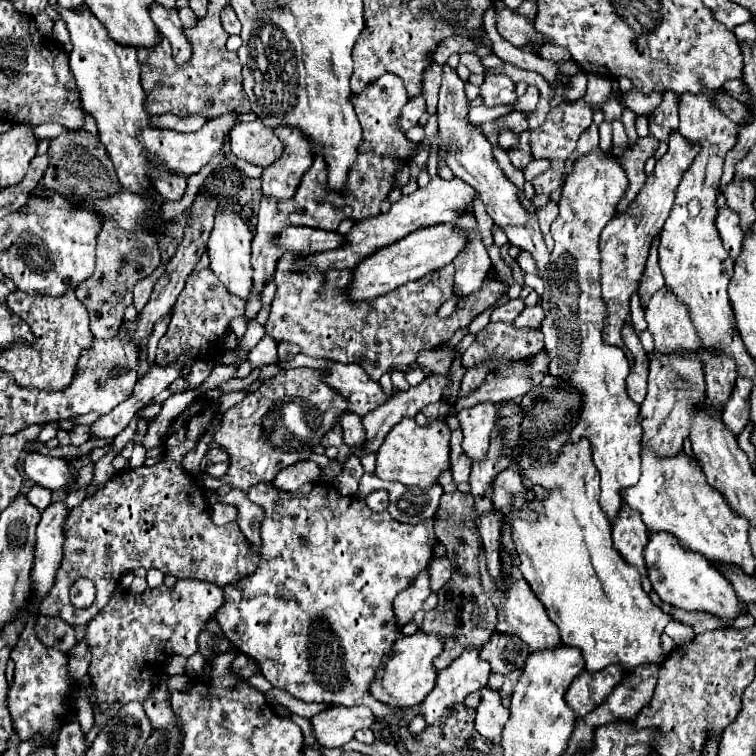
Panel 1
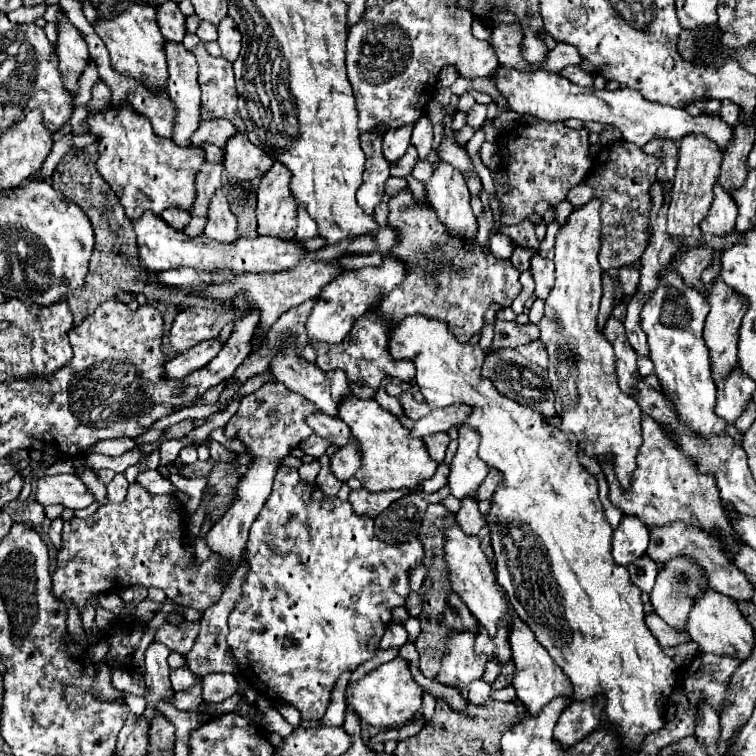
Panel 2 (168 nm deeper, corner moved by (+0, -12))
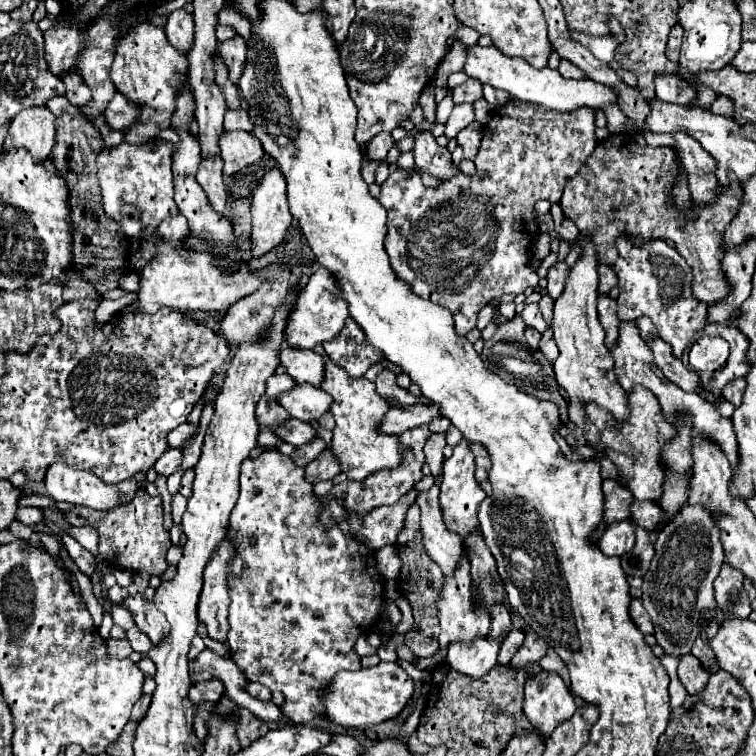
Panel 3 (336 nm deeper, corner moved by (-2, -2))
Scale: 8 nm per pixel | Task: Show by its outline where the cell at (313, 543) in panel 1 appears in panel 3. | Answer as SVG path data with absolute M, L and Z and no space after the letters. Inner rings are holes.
M268 450L258 458L242 462L240 496L230 514L226 534L238 546L228 582L230 658L250 682L260 682L284 694L280 710L292 724L308 724L322 714L320 696L336 672L360 668L354 642L358 636L374 630L384 602L384 580L376 568L376 552L354 536L362 518L350 518L350 534L344 536L336 526L318 526L318 506L322 506L322 500L312 496L312 484L304 480L304 470L290 456Z

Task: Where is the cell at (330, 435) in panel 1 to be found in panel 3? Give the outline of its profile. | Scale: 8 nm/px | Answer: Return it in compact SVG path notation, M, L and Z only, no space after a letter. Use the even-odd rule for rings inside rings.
M286 420L282 426L276 426L272 430L282 442L290 442L294 446L302 446L306 442L310 442L312 438L316 438L316 432L312 430L312 426L308 422L302 422L302 420Z

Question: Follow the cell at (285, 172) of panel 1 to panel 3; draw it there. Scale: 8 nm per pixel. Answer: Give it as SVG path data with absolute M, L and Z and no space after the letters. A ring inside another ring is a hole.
M278 168L266 172L252 198L252 258L260 258L276 248L292 224L286 202L286 180Z

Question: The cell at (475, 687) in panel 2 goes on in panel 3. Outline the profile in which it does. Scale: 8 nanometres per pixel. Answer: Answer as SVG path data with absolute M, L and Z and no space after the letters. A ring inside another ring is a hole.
M486 636L478 638L478 642L454 642L454 646L448 646L446 662L458 672L480 678L496 666L502 640L504 636L496 640L490 640Z

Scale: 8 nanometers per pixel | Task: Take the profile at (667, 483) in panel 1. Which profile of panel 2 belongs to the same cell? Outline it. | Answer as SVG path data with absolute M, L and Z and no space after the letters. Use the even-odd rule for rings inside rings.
M644 418L642 422L642 446L638 452L638 468L634 472L632 488L628 492L622 492L612 466L604 460L600 462L608 484L610 484L610 502L620 508L624 514L638 516L650 530L656 526L664 524L674 524L674 522L684 522L688 526L702 528L704 532L712 532L720 540L720 532L728 532L730 520L724 512L724 502L718 496L716 480L712 474L702 474L696 468L696 462L686 456L676 442L672 442L662 428L658 426L656 420Z

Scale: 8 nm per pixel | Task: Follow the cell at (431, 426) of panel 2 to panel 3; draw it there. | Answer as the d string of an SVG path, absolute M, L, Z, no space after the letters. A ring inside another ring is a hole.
M414 404L414 406L406 406L406 408L390 408L386 412L386 418L382 418L382 432L390 434L390 436L398 436L410 428L416 428L420 424L426 424L434 418L438 418L438 406L422 406L422 404Z

